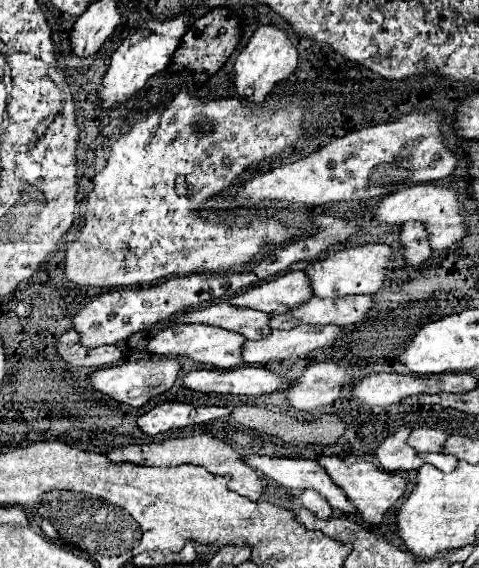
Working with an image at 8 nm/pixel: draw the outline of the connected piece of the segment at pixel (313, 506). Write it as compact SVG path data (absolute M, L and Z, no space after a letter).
M304 491L302 495L300 495L300 501L302 501L302 505L308 509L308 511L312 511L318 519L330 519L332 517L332 507L316 493L316 491Z

